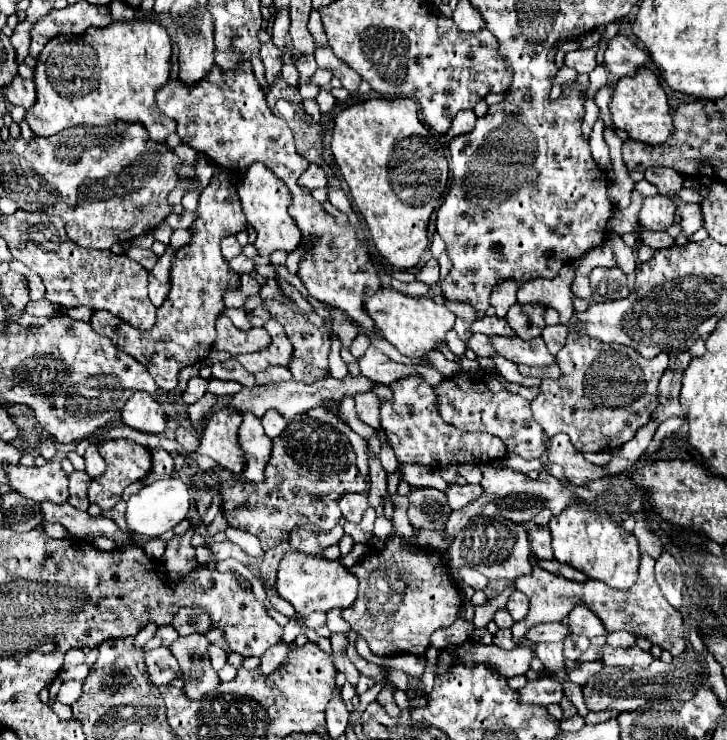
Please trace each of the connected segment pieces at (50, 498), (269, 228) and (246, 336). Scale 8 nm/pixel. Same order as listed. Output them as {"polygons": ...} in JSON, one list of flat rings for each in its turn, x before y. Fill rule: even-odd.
{"polygons":[[[49,460,45,466,11,466,7,470,9,486,33,502,65,504,69,500,69,480,59,460]],[[251,164,247,172,243,172,239,184,237,184,237,194,241,198,243,212,247,216,247,222,257,230,257,240,255,248,259,256,271,256,277,250,283,252,293,252,301,244,301,230,297,228,295,220,289,216,289,204,291,204,291,192,287,186,263,164]],[[225,314,219,316,215,328,217,328,217,340,213,348,219,352,229,352,231,356,245,352,259,352,271,344,271,336,267,334,265,328,251,328,249,332,237,330]]]}

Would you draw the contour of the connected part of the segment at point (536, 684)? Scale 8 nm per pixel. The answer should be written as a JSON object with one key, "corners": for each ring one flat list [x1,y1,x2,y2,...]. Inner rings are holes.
{"corners":[[539,678,531,680,525,688,519,690,519,700,523,704,557,704,563,698,563,680,559,678]]}

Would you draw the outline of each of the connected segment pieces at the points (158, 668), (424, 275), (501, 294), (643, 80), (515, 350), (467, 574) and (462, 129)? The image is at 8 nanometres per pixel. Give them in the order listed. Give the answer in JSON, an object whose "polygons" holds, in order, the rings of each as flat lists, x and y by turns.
{"polygons":[[[167,646,147,650,143,654,143,658,145,658,145,664,147,664,147,670,151,674,153,684,159,684,159,686,161,684,171,684,181,674,181,668,179,668,177,660,171,656]],[[431,260,427,266,423,266,419,272,417,272,417,280,427,284,429,288,435,286,439,282,439,266,435,260]],[[499,284,499,288,495,288,495,292,492,292,491,306,495,308,497,318,503,318,507,310,517,302,515,298,517,290,519,290,517,284]],[[639,68,635,76,625,76,617,82,611,94,609,112,615,128,625,130,633,140,639,140,643,144,663,144,663,140,667,140,675,130,673,118,669,114,667,94,657,76,647,68]],[[493,336,491,338,495,350,515,362,515,364,527,364,527,366,549,366,555,362,555,356,549,354,545,342,541,338,535,340,519,340,517,336,513,338,505,338,505,336]],[[461,568,459,572,463,574,463,582,465,582,467,586,471,586,471,588,475,588,475,590,485,590,487,578,485,578,483,574,479,574,479,572,471,570,471,568]],[[463,110,463,112,459,112,459,114,453,118,453,124,451,124,451,128,447,130,447,136,449,136,449,138,455,138,455,136,459,136,459,134,467,134,467,132,475,126,475,120,477,120,477,116,475,116,473,110]]]}

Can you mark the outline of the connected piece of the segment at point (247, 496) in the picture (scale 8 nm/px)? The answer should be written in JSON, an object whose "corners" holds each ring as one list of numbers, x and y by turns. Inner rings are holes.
{"corners":[[305,418,305,422,289,422,283,434,273,440,273,454,265,468,263,484,241,486,225,480,221,482,221,496,223,506,231,512,231,516,225,516,229,526,251,532,261,540,263,550,269,550,285,542,297,524,317,524,323,530,331,530,341,518,339,500,343,494,365,492,369,488,365,482,357,470,355,452,347,436,331,424]]}

